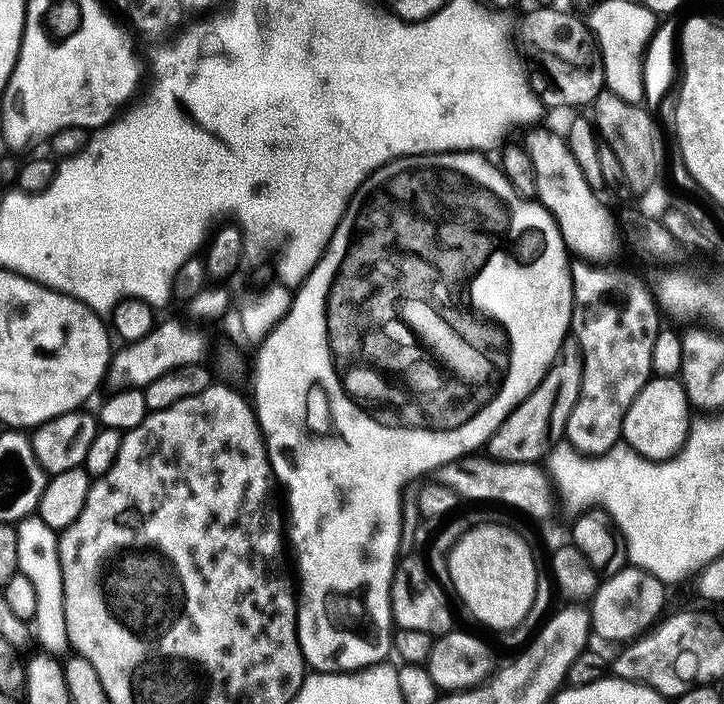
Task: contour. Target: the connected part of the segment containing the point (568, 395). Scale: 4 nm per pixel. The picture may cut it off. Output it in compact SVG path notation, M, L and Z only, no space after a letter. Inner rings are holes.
M574 338L564 341L560 356L550 366L550 370L538 382L538 386L523 402L498 426L498 430L488 439L486 452L491 459L502 460L506 464L534 464L543 461L555 444L561 443L568 427L570 410L578 402L582 390L582 370L584 359L580 344Z

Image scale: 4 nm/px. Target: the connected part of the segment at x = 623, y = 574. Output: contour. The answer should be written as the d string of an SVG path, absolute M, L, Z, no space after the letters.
M625 566L604 579L599 581L596 593L590 598L592 632L604 640L621 642L632 642L644 636L661 619L666 591L664 581L635 566Z

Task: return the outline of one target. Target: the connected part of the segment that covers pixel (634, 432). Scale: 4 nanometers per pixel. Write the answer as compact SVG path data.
M653 375L646 386L642 386L638 398L630 402L630 410L626 410L623 443L648 460L670 460L678 455L688 440L688 412L690 413L688 395L679 379L676 376Z

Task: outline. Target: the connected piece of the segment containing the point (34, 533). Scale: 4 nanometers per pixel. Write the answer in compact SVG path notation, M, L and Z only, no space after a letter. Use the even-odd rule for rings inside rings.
M33 514L16 524L18 534L19 572L34 585L34 594L38 598L38 610L34 621L34 636L41 649L52 654L67 653L70 645L66 634L66 610L64 609L64 587L60 569L60 541L57 529L51 528L39 516Z

